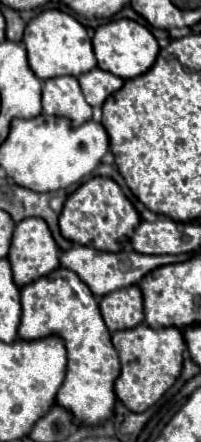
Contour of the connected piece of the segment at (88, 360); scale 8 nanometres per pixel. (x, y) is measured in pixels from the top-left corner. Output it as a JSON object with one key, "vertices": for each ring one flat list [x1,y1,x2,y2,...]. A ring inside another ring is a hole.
{"vertices":[[55,269,49,275,21,287,21,325,19,337,25,341,59,335,67,349,67,377,57,393,57,403,71,409,75,421,97,425,103,423,115,405,113,381,119,375,119,357,111,343,111,333,103,323,95,295,69,269]]}

